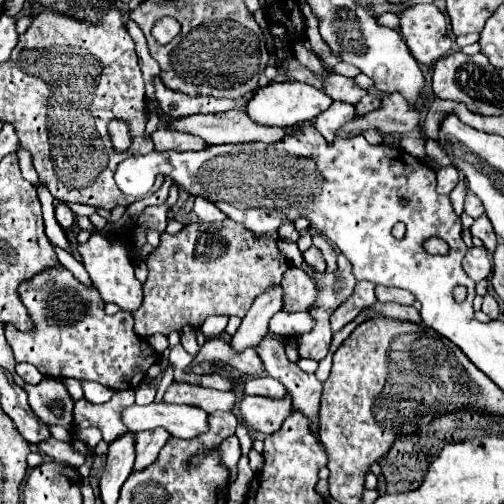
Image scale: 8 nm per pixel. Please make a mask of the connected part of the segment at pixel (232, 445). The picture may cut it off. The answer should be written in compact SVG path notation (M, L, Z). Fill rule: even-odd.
M235 435L227 437L223 441L223 445L219 447L219 455L221 455L221 461L223 465L227 465L227 469L231 471L231 481L233 477L237 475L237 461L241 457L241 447L239 447L239 439Z

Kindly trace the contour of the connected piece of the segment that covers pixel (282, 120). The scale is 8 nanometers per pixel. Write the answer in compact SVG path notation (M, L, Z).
M285 81L285 83L271 83L271 85L265 85L265 87L259 87L247 103L247 115L253 121L259 121L261 125L291 127L295 123L313 121L319 113L329 109L331 103L333 103L333 99L325 91L315 89L313 85Z

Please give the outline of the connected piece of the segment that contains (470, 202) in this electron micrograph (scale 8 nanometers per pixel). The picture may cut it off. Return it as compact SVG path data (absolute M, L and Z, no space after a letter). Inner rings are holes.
M467 193L467 199L465 199L465 213L473 219L481 217L483 215L483 205L479 201L479 197L475 197L473 193Z

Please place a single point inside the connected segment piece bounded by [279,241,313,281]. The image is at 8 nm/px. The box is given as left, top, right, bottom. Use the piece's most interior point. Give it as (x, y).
(291, 251)

